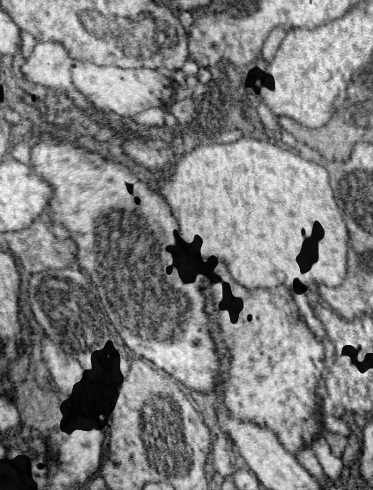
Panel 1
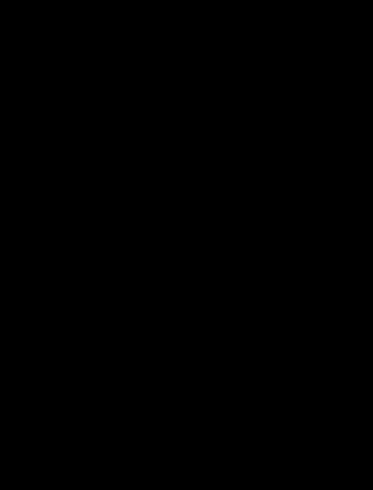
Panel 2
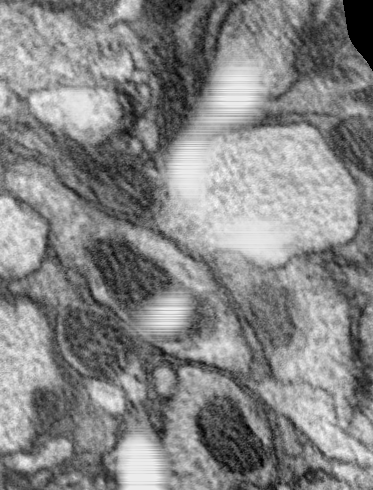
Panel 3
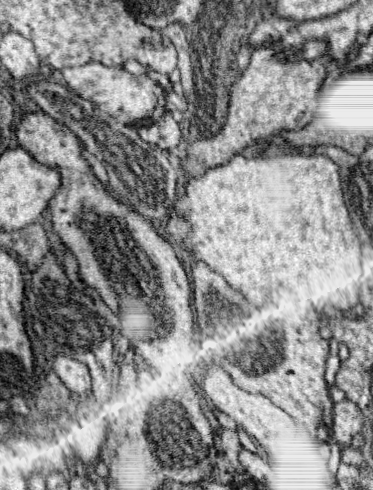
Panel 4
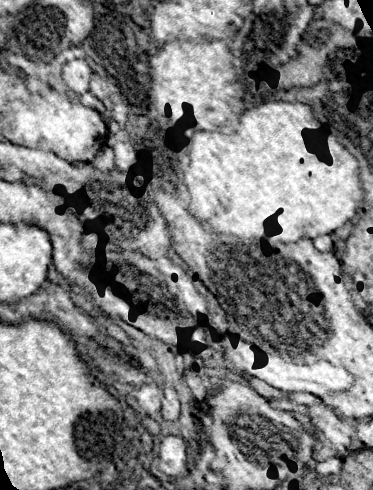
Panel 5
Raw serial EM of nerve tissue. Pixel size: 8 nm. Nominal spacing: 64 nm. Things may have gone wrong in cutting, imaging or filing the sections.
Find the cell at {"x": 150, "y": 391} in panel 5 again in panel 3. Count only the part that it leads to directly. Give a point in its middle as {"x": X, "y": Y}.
{"x": 113, "y": 400}

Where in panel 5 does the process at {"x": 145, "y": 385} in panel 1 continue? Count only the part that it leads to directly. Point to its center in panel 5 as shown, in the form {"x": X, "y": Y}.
{"x": 258, "y": 448}

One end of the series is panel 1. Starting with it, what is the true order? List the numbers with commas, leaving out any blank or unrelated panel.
1, 3, 4, 5

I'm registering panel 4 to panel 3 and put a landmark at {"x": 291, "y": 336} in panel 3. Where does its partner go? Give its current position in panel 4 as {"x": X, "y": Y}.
{"x": 260, "y": 358}

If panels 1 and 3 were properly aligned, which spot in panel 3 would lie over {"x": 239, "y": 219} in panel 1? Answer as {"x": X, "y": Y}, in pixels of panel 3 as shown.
{"x": 233, "y": 211}

